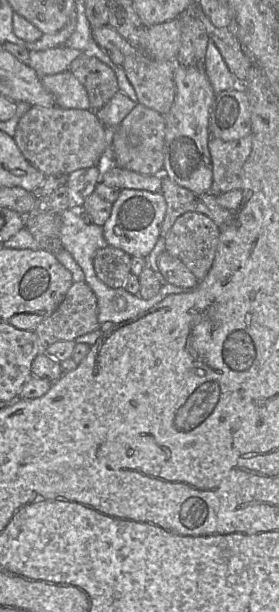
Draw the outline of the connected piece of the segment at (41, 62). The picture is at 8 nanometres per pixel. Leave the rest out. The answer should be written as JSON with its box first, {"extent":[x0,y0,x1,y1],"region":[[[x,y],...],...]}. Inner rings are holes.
{"extent":[29,46,80,78],"region":[[[60,46],[41,51],[30,51],[29,66],[42,78],[69,70],[72,61],[80,56],[80,50]]]}

